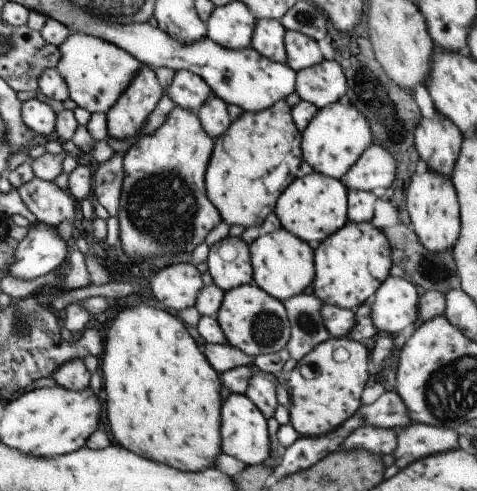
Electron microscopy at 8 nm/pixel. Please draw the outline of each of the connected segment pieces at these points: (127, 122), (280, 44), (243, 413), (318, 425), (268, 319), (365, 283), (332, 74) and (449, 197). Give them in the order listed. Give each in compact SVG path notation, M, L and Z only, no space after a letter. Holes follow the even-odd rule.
M142 66L118 102L106 113L108 138L133 141L145 127L146 119L163 93L156 72Z
M257 19L251 46L262 56L286 65L285 31L279 20Z
M231 393L221 406L221 449L246 466L259 465L270 456L267 418L246 394Z
M331 337L316 345L286 376L290 395L290 423L300 437L317 437L336 430L361 407L362 390L372 383L368 373L371 354L358 341L346 337ZM344 348L348 360L336 362L334 352Z
M254 282L226 291L215 317L220 323L226 342L245 352L252 360L258 355L282 350L291 337L291 324L283 302L270 296Z
M347 221L338 232L323 240L313 251L316 274L311 291L323 304L352 309L353 311L358 309L360 305L370 302L376 290L390 276L390 268L393 265L388 237L372 221L361 223Z
M324 59L298 71L295 92L302 101L308 101L319 109L339 101L347 94L342 66L336 59Z
M430 169L420 174L415 172L407 188L406 202L413 231L430 253L452 249L461 229L461 220L459 200L451 177Z

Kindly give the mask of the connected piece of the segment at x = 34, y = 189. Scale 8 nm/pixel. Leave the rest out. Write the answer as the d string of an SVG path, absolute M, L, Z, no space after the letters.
M34 177L19 188L25 207L42 223L57 227L64 220L74 221L75 202L54 181Z

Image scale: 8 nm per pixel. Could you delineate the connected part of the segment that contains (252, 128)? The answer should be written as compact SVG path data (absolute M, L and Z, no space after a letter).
M286 99L279 100L261 111L243 113L215 141L205 172L205 189L210 202L218 209L221 220L229 226L259 227L268 214L274 212L276 201L282 191L294 182L303 161L301 132L291 117L291 106Z

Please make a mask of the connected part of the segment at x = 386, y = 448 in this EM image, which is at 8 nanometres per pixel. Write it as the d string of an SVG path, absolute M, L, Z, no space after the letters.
M364 424L345 438L340 449L367 450L379 455L393 454L398 444L395 429Z

